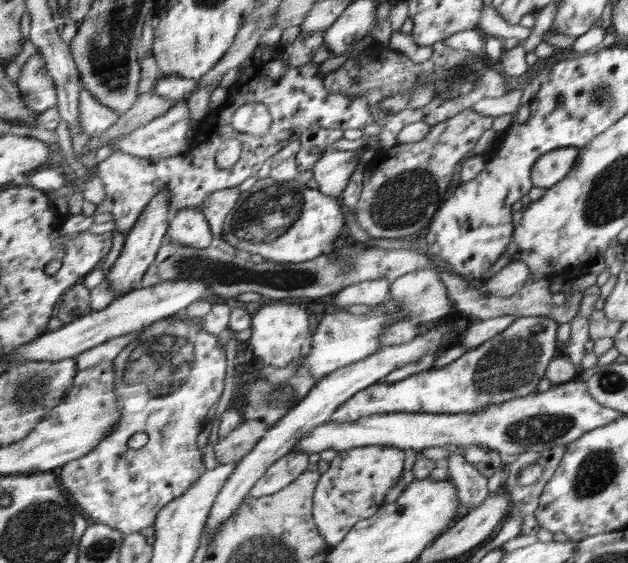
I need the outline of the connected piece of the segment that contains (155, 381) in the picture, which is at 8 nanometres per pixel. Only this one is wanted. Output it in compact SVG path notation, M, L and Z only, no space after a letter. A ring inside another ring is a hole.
M181 312L179 315L173 315L173 317L169 317L169 319L161 319L158 320L156 323L153 323L152 325L149 325L148 327L144 328L145 331L138 336L138 338L134 341L133 344L130 345L129 348L127 348L121 355L119 355L115 360L116 365L116 382L117 382L117 393L120 394L120 408L121 412L124 414L121 415L121 422L117 423L117 427L113 427L113 431L111 431L111 435L109 435L109 438L105 439L103 443L101 443L101 446L97 447L94 451L91 451L88 455L85 455L83 458L73 460L72 463L67 463L64 467L62 467L61 471L61 478L62 478L62 484L65 484L65 489L73 496L73 498L78 502L79 506L81 506L91 518L94 518L97 523L103 523L103 524L109 524L109 526L113 526L113 528L117 528L117 530L121 530L125 534L125 537L128 534L133 534L135 532L141 532L143 528L149 528L155 526L155 523L157 522L157 519L159 518L160 512L164 510L165 507L168 506L169 503L172 503L174 500L180 499L181 496L187 495L194 487L196 487L197 480L201 480L201 477L208 471L207 466L205 466L205 460L203 458L203 452L199 450L199 434L203 432L203 428L207 426L209 421L207 421L207 418L209 418L209 414L211 414L211 410L217 406L217 400L219 400L219 396L221 396L221 392L223 392L223 380L225 380L225 368L227 368L227 356L225 356L226 350L223 350L221 346L219 346L220 336L217 334L210 334L205 327L203 327L203 317L195 317L195 316L189 316L186 312ZM137 432L146 432L148 433L148 436L150 437L149 442L147 445L143 446L140 449L134 449L130 448L128 446L128 440L131 440Z

